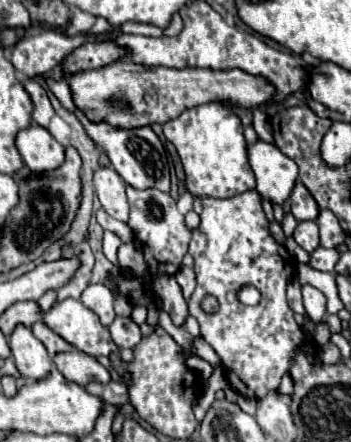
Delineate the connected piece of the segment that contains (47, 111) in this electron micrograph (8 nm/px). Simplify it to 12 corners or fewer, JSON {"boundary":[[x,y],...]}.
{"boundary":[[26,80],[22,86],[34,104],[32,120],[48,126],[54,110],[38,82]]}

